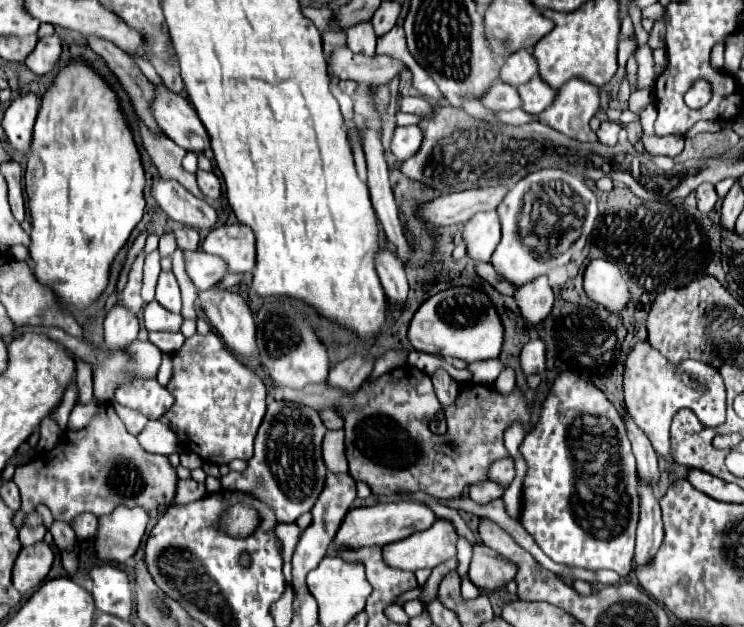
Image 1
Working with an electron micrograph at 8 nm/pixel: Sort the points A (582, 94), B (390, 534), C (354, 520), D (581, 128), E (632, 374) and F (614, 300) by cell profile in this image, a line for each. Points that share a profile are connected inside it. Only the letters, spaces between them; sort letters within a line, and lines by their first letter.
A D
B C
E
F

